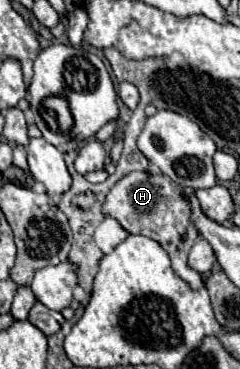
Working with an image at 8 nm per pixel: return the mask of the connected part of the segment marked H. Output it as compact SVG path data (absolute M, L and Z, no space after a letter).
M142 171L126 175L108 193L108 197L104 201L104 213L118 219L128 233L144 235L144 237L158 241L164 247L164 251L170 255L174 273L180 279L184 279L194 291L204 285L202 275L192 271L186 263L188 251L190 251L192 243L196 243L196 239L198 239L196 227L192 227L192 223L190 223L188 201L184 199L184 195L180 195L180 189L168 177L150 175L150 173L142 173Z

